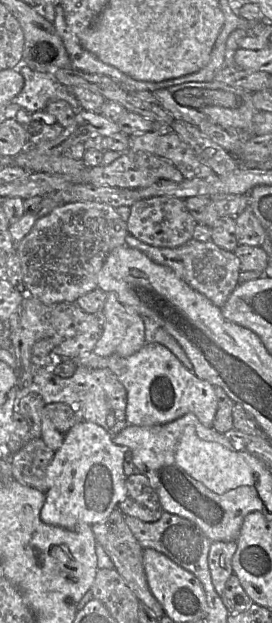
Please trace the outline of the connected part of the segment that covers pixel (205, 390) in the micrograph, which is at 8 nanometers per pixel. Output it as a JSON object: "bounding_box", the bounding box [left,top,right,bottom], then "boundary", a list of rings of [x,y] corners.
{"bounding_box":[73,342,217,427],"boundary":[[[146,342],[139,351],[128,357],[116,354],[103,357],[90,352],[73,360],[76,364],[89,368],[108,369],[117,375],[127,392],[126,420],[130,425],[163,425],[187,413],[193,413],[203,425],[207,427],[213,426],[217,411],[217,398],[214,386],[208,381],[199,378],[194,372],[189,371],[169,349],[161,344]]]}

